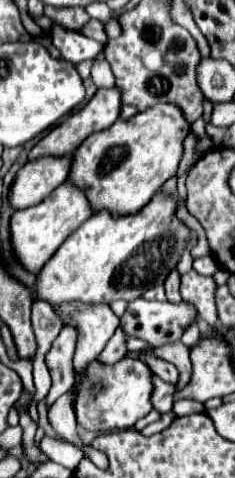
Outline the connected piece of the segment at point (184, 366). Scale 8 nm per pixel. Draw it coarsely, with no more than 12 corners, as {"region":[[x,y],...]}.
{"region":[[176,341],[154,348],[152,353],[176,365],[180,379],[176,389],[182,391],[190,383],[192,365],[190,349]]}

